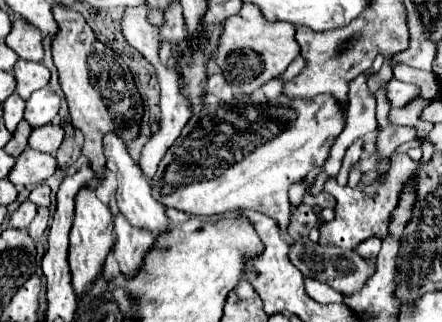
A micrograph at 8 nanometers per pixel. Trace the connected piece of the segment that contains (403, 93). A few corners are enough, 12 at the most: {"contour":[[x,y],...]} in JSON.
{"contour":[[396,78],[386,84],[392,108],[408,104],[418,94],[414,84]]}

